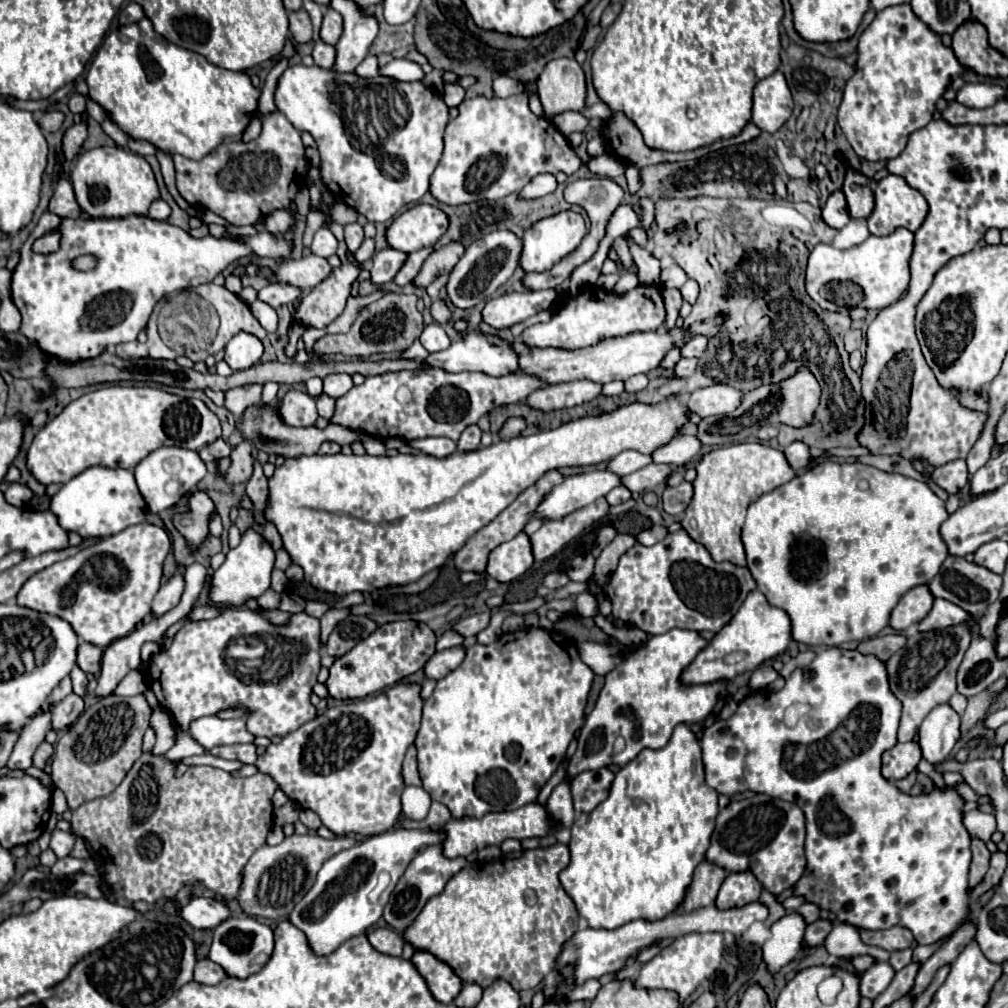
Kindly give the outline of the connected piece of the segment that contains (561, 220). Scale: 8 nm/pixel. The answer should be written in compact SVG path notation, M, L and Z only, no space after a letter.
M562 211L562 213L556 213L556 215L548 217L548 219L540 219L540 223L534 223L522 237L522 241L524 241L524 251L522 251L522 257L520 257L522 269L526 273L530 273L530 271L546 271L556 261L570 255L580 245L584 235L586 235L586 223L584 223L580 213Z

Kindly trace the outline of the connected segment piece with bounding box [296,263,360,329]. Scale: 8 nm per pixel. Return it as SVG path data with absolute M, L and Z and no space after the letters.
M340 265L328 279L316 285L308 295L302 297L296 311L296 321L304 321L314 329L328 327L346 307L352 293L352 285L360 275L360 267Z

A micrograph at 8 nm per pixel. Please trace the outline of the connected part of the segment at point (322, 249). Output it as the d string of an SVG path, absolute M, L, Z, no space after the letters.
M322 227L322 229L314 235L314 241L312 241L312 247L310 247L310 249L312 249L312 253L318 255L318 257L330 257L330 255L336 253L338 241L336 241L336 237L332 235L330 229Z

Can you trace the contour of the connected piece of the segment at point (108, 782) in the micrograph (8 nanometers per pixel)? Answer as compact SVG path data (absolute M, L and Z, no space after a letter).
M108 695L90 705L78 719L60 733L52 757L52 785L66 795L68 809L110 795L142 755L142 735L150 725L150 705L144 695Z

